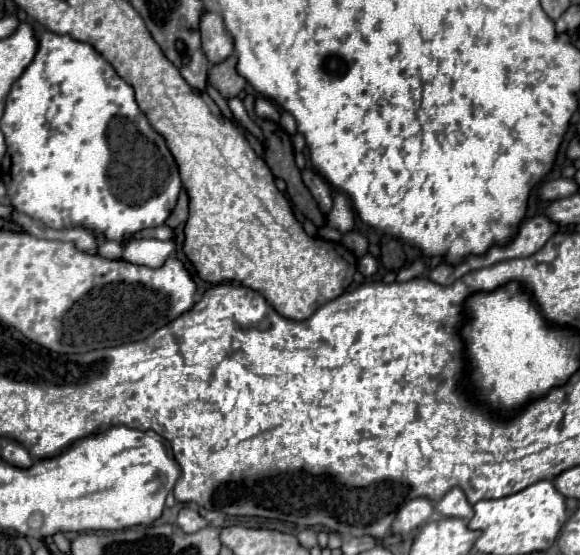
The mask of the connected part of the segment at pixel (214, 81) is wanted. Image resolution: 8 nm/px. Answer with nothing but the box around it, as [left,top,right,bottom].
[208,53,246,99]

